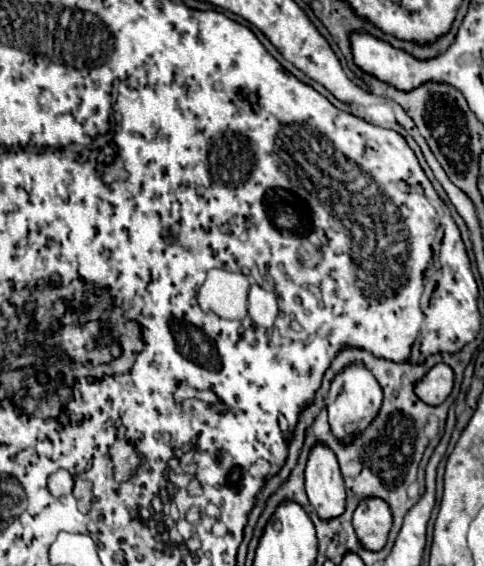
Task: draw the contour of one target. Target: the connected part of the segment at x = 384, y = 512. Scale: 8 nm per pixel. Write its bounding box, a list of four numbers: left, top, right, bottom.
[353,500,391,550]

